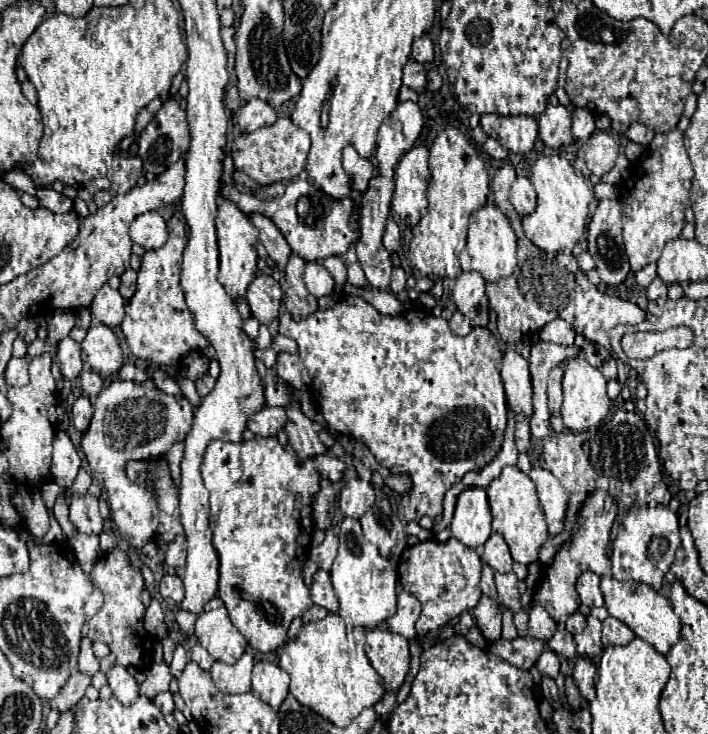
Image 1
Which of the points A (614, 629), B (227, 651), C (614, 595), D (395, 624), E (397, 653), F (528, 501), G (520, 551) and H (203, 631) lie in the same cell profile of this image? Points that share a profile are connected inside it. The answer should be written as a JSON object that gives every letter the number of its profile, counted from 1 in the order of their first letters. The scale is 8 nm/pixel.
{"A":1,"B":2,"C":3,"D":4,"E":5,"F":6,"G":6,"H":2}

